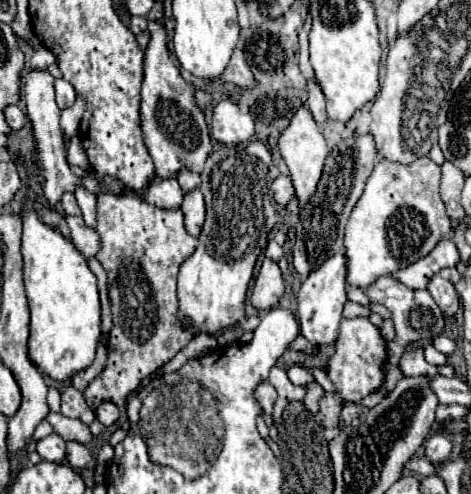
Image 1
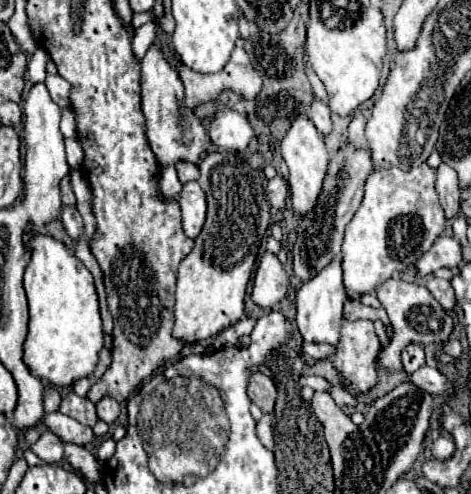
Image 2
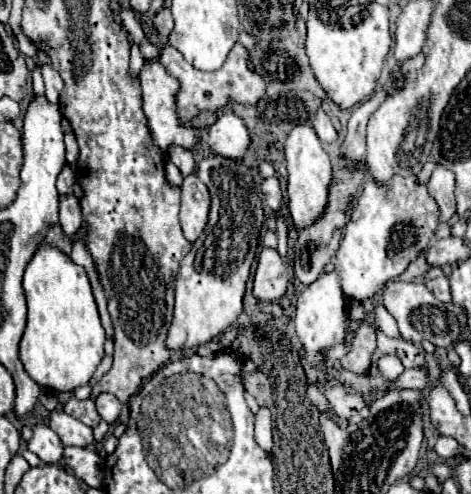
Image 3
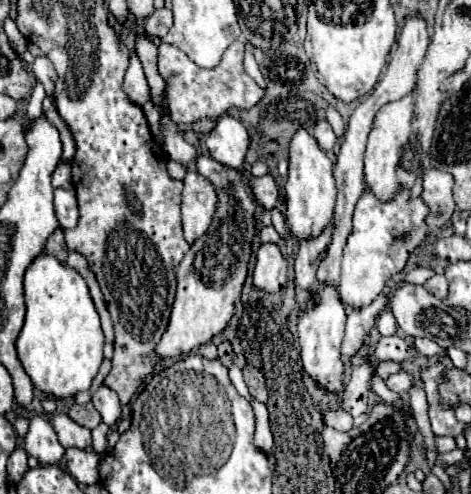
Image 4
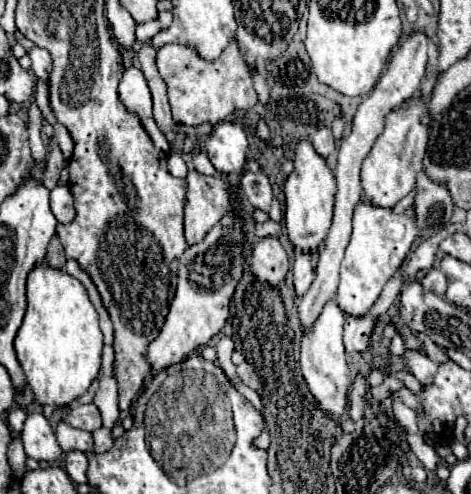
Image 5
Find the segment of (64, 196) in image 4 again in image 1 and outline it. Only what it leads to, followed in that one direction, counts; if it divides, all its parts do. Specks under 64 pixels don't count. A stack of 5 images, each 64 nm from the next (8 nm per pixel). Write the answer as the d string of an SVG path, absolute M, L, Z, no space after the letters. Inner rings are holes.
M66 216L66 222L70 226L70 238L76 244L76 248L84 256L96 256L100 252L100 236L94 228L88 228L80 216Z

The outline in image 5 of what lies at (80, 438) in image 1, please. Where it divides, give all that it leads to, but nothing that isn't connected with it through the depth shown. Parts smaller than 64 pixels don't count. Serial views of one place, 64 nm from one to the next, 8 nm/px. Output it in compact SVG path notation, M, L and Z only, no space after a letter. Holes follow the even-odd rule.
M60 420L56 426L56 438L64 452L70 452L70 450L80 450L86 454L92 452L92 444L94 444L92 434L86 430L78 430L64 420Z

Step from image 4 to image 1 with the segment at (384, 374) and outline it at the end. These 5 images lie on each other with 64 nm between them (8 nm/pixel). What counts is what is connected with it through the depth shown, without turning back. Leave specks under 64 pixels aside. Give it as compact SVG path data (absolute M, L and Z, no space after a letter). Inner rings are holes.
M382 276L380 280L376 280L368 288L364 288L364 292L370 298L370 302L378 302L392 312L392 320L396 326L396 340L388 344L388 362L394 366L398 366L398 360L404 354L404 346L408 342L412 342L412 340L430 342L444 328L444 316L442 316L440 308L436 306L436 302L432 300L428 290L410 290L404 284L392 280L390 276Z

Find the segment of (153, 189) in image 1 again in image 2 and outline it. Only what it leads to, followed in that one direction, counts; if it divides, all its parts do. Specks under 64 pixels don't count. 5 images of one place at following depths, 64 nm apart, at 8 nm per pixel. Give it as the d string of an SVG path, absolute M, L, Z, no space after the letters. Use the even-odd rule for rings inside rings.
M164 168L158 180L158 196L164 200L178 200L182 192L182 184L176 176L176 168Z

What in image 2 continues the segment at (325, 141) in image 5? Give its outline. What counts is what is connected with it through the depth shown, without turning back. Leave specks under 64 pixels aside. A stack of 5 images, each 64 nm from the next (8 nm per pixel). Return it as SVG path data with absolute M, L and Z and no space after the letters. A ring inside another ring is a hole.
M314 96L312 100L312 108L310 108L310 120L314 122L314 126L318 128L320 134L328 134L332 130L332 122L330 122L330 108L318 98Z

